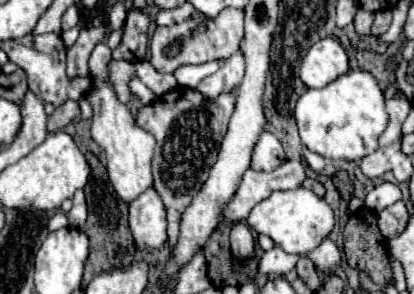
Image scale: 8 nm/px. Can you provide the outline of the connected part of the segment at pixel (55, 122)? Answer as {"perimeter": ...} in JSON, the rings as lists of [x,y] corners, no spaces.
{"perimeter":[[[66,101],[62,103],[50,117],[48,117],[48,131],[58,131],[64,129],[76,115],[80,115],[80,105],[78,101]]]}

